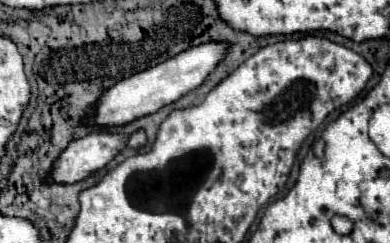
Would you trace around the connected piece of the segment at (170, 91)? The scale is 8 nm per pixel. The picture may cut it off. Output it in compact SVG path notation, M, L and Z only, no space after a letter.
M204 42L204 44L192 46L184 52L180 52L174 58L168 58L140 74L134 74L134 76L118 82L116 86L112 86L108 92L102 94L90 122L104 124L104 126L122 126L140 116L152 114L152 112L160 110L162 106L176 102L190 90L198 88L208 78L208 74L214 72L214 68L224 60L226 50L228 50L228 42Z

